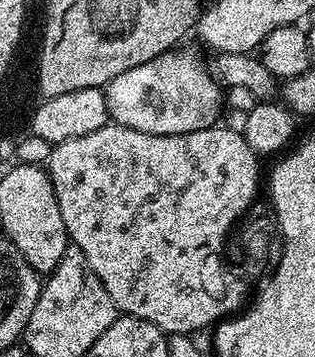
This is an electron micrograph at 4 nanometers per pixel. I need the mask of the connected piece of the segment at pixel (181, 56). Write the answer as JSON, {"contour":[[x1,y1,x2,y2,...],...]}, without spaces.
{"contour":[[182,50,167,51,106,84,109,118,128,129,153,135,179,135,215,126,222,111,223,88,196,52]]}

